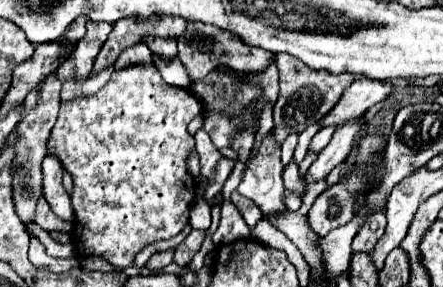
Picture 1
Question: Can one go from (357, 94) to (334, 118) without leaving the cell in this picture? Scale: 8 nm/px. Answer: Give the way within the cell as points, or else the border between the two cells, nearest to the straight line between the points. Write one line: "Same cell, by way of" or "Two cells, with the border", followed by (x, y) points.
Same cell, by way of (349, 110)

